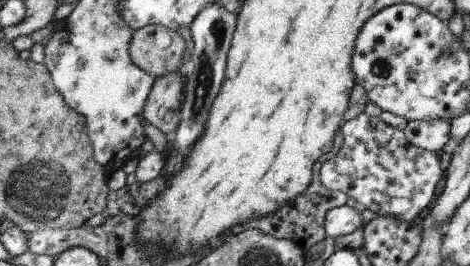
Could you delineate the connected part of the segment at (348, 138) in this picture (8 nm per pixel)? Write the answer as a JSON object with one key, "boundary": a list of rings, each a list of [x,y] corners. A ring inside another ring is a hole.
{"boundary":[[[365,111],[343,122],[340,130],[344,140],[342,147],[335,158],[321,165],[323,186],[343,192],[375,216],[413,224],[431,204],[437,183],[443,178],[440,154],[411,144],[404,130],[385,124],[379,117],[367,116]]]}

